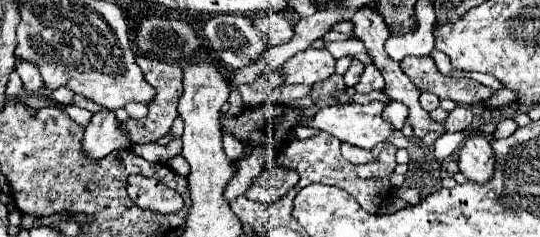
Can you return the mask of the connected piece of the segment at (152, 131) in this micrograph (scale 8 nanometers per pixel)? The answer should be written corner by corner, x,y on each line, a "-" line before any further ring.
137,55
137,65
141,67
145,81
155,87
155,99
151,99
151,103
149,103
147,117
143,117
143,119
127,119
127,121
119,123
119,129
131,139
129,141
131,147
143,145
143,143
157,143
157,139
165,137
171,131
173,121
179,117
177,103
179,103
179,99
183,95
183,71
181,71
179,65
159,63
157,59
143,57
143,55

